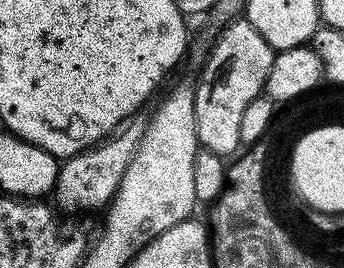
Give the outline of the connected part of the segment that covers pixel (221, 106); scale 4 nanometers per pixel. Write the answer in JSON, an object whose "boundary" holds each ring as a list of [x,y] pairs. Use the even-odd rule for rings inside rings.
{"boundary":[[[235,18],[222,28],[225,29],[205,60],[205,69],[201,72],[201,81],[195,84],[193,97],[198,145],[204,151],[229,158],[242,147],[239,126],[243,123],[243,113],[247,106],[251,106],[251,102],[255,102],[257,96],[265,92],[267,74],[271,74],[275,50],[247,19]]]}

